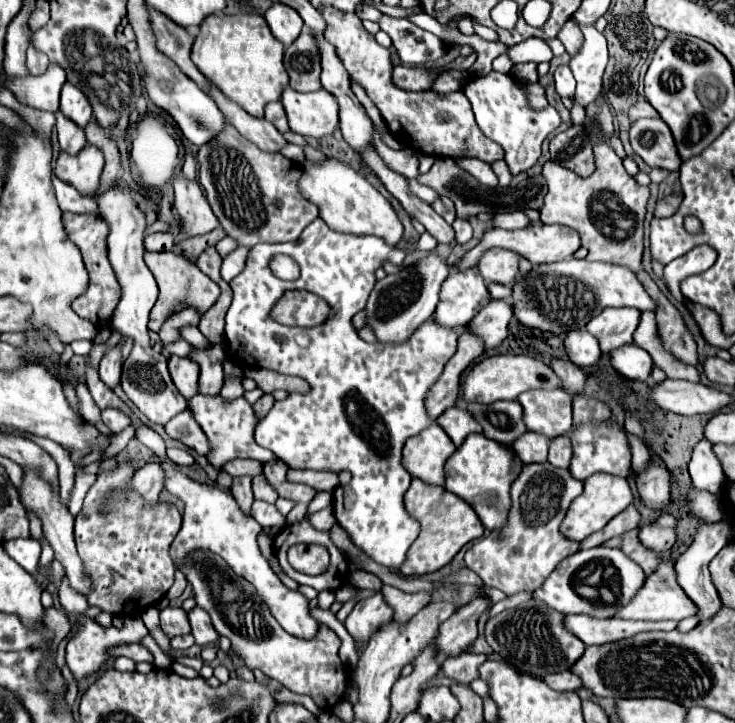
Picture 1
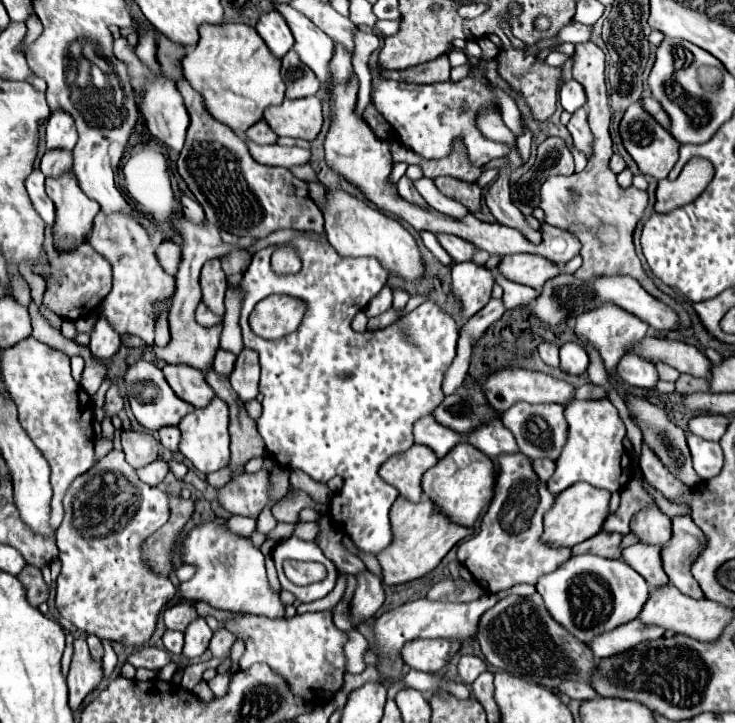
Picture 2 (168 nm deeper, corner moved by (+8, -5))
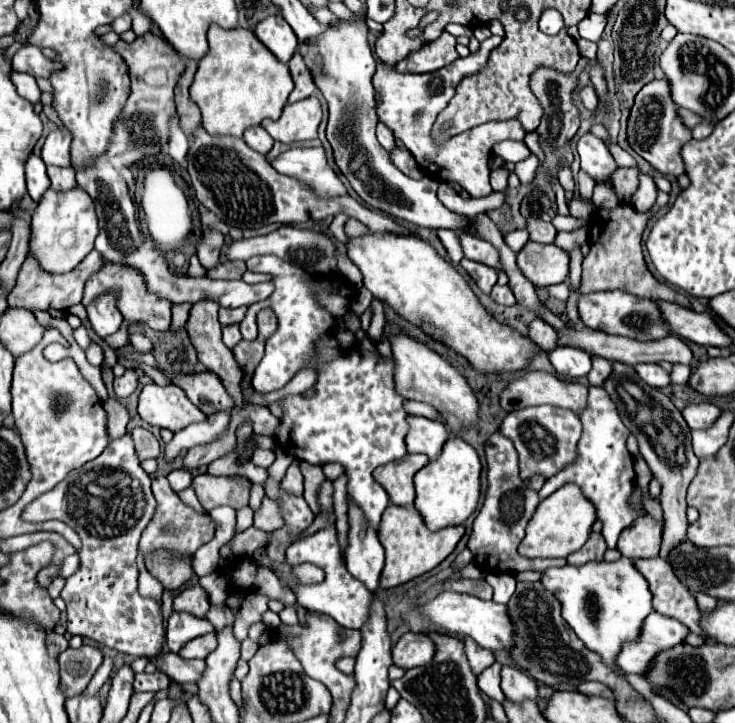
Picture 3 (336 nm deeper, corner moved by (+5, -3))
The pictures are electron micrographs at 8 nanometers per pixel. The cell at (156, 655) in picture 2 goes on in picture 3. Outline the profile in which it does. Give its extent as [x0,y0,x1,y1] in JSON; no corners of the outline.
[153,653,205,683]

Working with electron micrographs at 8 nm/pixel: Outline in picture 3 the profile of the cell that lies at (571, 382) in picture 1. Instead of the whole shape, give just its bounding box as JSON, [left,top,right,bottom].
[529,317,557,351]

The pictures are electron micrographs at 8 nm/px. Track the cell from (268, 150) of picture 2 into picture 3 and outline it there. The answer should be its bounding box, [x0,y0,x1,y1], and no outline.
[273,149,347,195]

